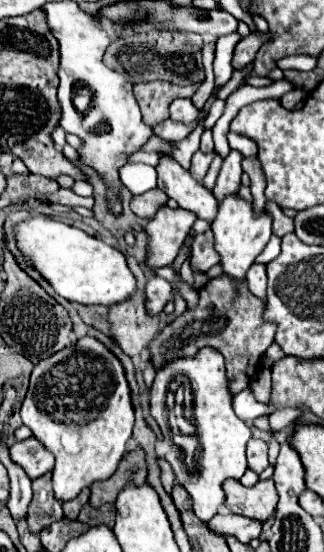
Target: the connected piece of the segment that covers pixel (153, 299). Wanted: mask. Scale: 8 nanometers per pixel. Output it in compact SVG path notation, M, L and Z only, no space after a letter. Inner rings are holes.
M150 276L146 284L146 310L150 316L156 316L172 298L172 286L160 276Z

